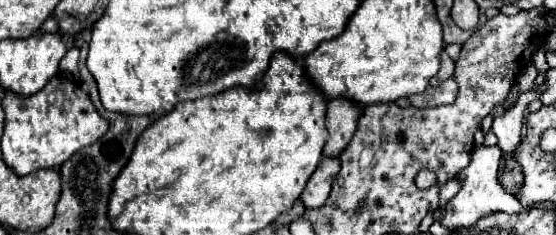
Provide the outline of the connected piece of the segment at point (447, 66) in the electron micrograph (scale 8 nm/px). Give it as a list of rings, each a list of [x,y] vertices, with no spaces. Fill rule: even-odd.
[[[441,52],[441,68],[439,68],[439,72],[429,80],[429,84],[431,86],[439,86],[441,82],[445,82],[451,74],[453,74],[453,70],[455,70],[455,64],[453,64],[453,60],[445,54],[445,52]]]

